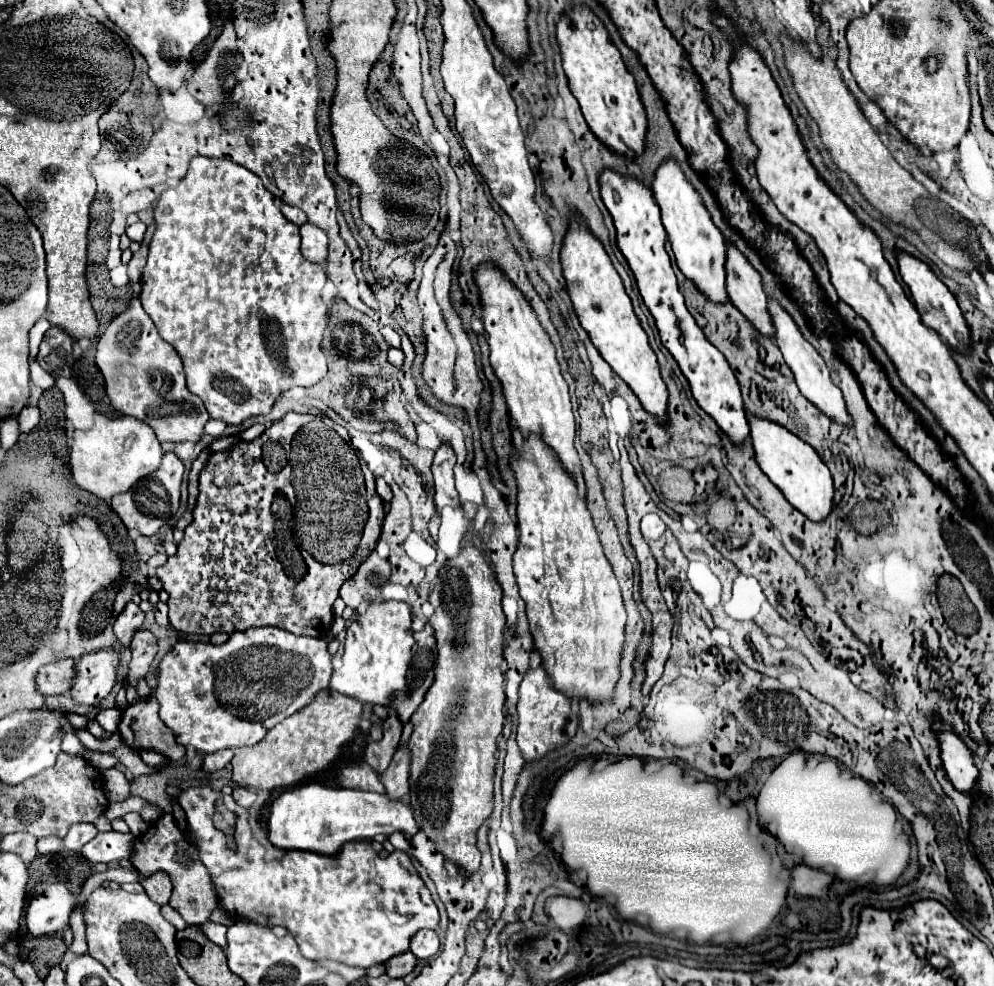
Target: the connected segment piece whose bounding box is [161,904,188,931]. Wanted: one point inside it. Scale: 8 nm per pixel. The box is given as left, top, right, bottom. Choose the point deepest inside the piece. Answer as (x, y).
(173, 916)

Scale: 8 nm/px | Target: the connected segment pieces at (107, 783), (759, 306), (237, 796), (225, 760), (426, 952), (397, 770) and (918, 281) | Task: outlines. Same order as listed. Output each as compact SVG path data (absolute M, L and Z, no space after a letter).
M108 768L102 772L102 780L104 780L104 788L108 794L108 800L112 802L120 802L126 800L130 796L130 782L126 778L124 772L120 772L118 768Z
M726 240L726 290L730 292L732 304L754 324L756 330L760 330L766 336L774 336L774 326L772 326L770 314L766 310L766 294L762 290L762 276L748 262L748 258L728 240Z
M236 786L232 796L234 796L234 800L236 800L242 808L250 808L250 806L252 806L252 802L256 800L256 794L254 794L252 790L244 788L244 786Z
M220 750L220 752L214 752L214 754L208 754L204 756L204 764L202 764L202 770L204 772L216 772L216 770L222 770L230 764L232 760L232 750Z
M422 930L412 938L412 954L416 958L432 958L440 948L440 938L436 930Z
M398 748L390 766L386 772L380 774L380 782L386 788L386 794L390 800L400 800L404 794L408 794L408 764L410 764L410 752L408 748Z
M896 250L896 262L898 262L898 270L900 270L900 276L902 276L904 284L910 288L912 300L914 300L920 316L922 316L922 322L926 326L934 328L942 338L946 338L948 344L954 350L966 352L968 344L970 344L970 330L968 330L968 324L966 324L966 320L964 320L964 316L958 308L958 302L954 298L954 294L946 288L946 284L940 282L940 278L932 272L932 268L928 264L914 258L912 254Z

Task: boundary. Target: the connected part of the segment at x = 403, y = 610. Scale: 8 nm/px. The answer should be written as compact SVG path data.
M374 602L348 628L344 640L342 666L334 670L330 688L360 702L388 704L394 690L406 688L406 672L412 660L412 612L406 602Z

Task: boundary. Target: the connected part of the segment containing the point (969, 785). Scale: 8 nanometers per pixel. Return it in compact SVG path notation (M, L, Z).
M934 722L932 728L934 728L934 732L938 734L938 740L940 740L942 766L946 770L946 776L950 778L950 782L958 790L970 792L978 782L978 768L972 764L970 750L954 734L954 730L950 726Z

